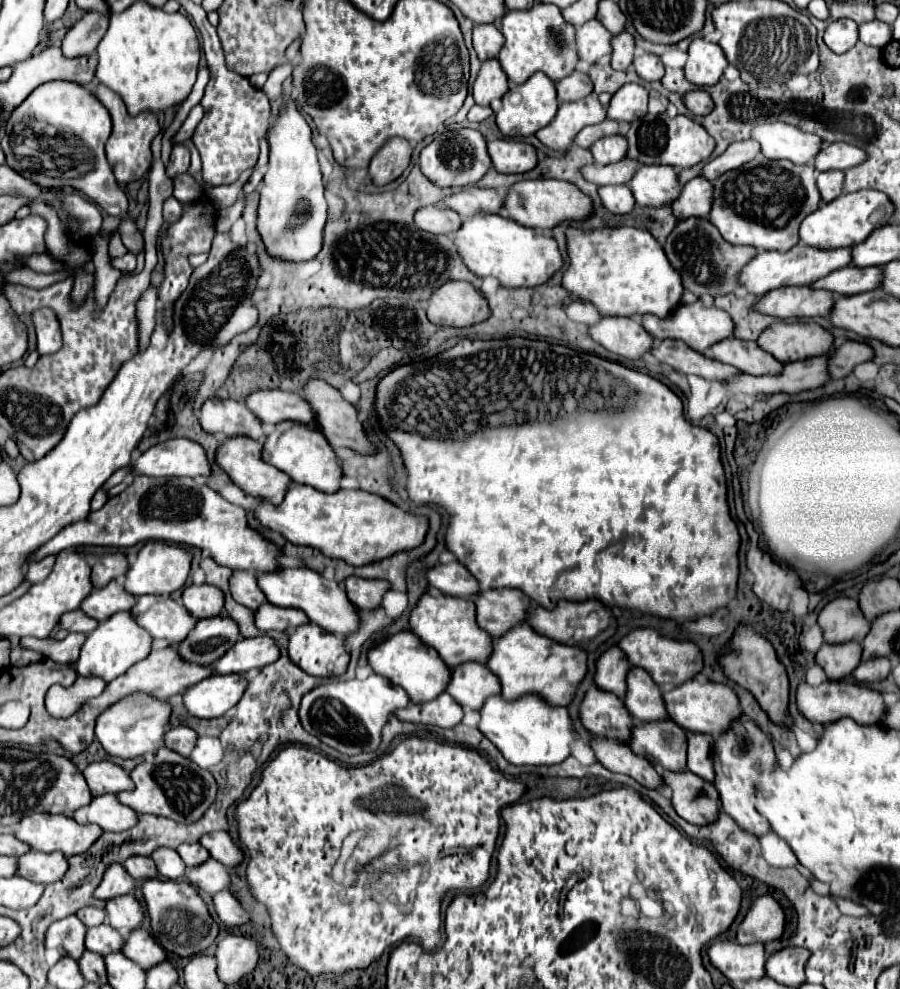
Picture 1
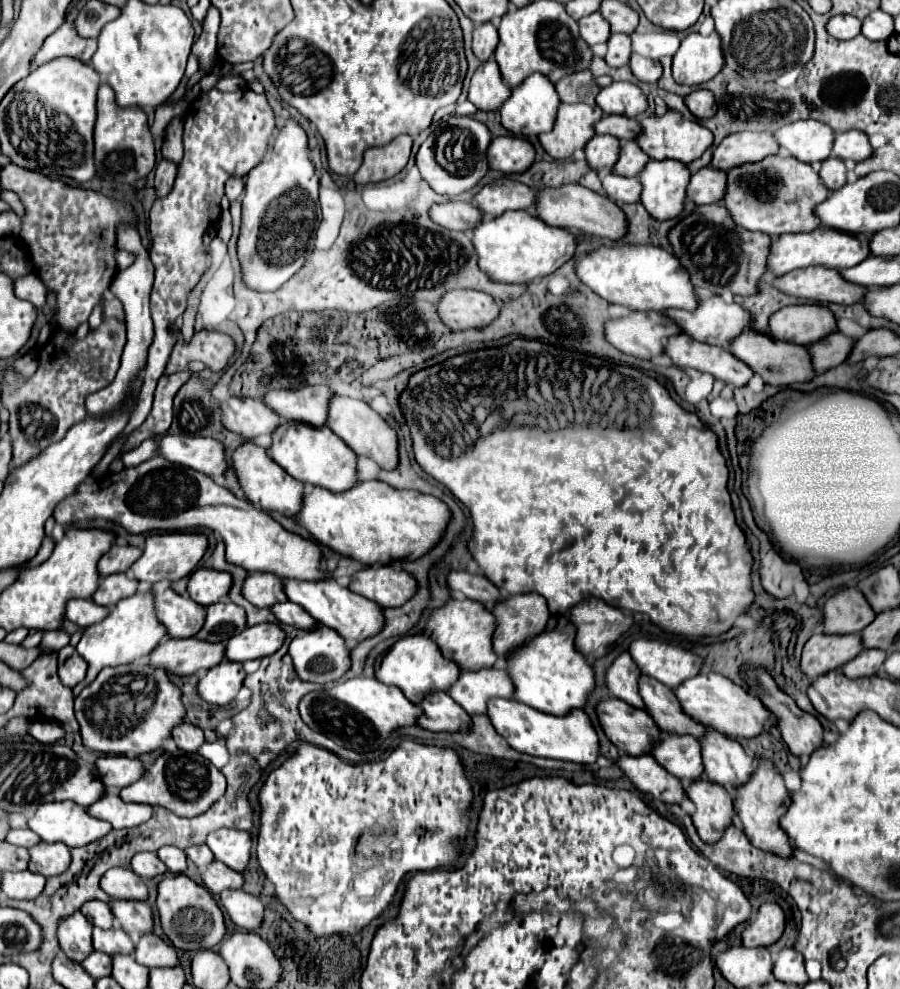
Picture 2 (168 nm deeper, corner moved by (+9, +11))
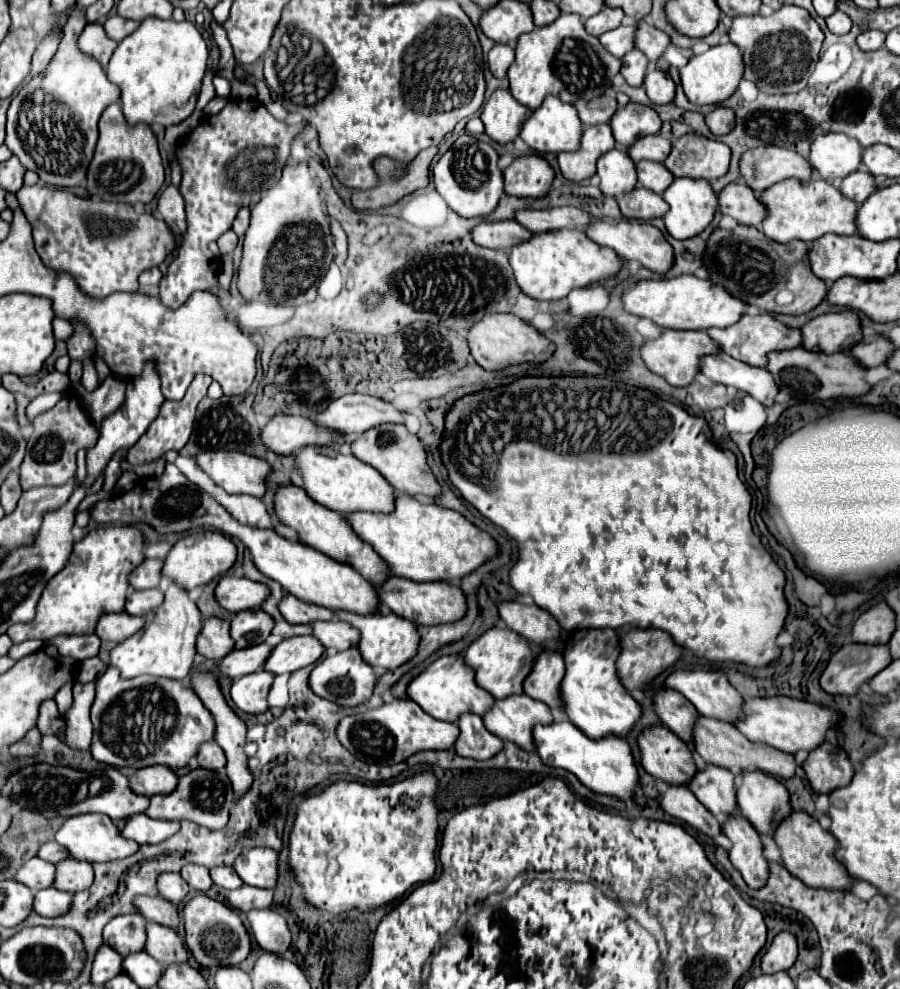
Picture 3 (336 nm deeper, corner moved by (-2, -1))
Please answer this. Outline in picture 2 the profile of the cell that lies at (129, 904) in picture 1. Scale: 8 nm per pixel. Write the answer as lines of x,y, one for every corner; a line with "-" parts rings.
113,901
111,903
113,915
117,923
123,927
127,935
131,935
133,941
139,941
141,935
153,931
155,913
149,903
143,901

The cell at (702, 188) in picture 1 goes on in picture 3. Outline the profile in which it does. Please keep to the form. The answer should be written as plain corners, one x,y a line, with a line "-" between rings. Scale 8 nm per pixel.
746,183
726,185
726,189
718,193
718,211
734,217
738,223
754,227
758,227
766,217
764,205
756,199
754,191

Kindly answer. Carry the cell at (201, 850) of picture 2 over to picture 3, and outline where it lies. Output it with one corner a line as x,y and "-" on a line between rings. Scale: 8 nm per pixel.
214,867
210,871
210,877
216,885
220,885
222,889
238,889
242,885
242,879
236,875
236,871
232,867

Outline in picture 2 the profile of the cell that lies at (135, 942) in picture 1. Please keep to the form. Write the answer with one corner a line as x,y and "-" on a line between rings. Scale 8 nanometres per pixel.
147,933
139,939
139,943
135,945
135,953
133,953
135,961
155,969
155,967
175,967
179,965
179,957
173,945
165,943
161,937
157,937
155,933

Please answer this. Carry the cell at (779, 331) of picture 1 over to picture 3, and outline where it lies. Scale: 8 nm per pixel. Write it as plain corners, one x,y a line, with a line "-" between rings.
852,311
828,313
810,319
800,327
802,347
816,353
838,353
850,349
862,337
858,315

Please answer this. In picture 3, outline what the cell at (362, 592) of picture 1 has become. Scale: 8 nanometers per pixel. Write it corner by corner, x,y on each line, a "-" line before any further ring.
390,577
386,583
382,583
378,589
378,601
380,605
388,607
396,615
412,621
414,625
438,625
438,623
450,623
460,619
466,613
466,599
464,593
446,581
434,581
434,583
416,583
402,577

